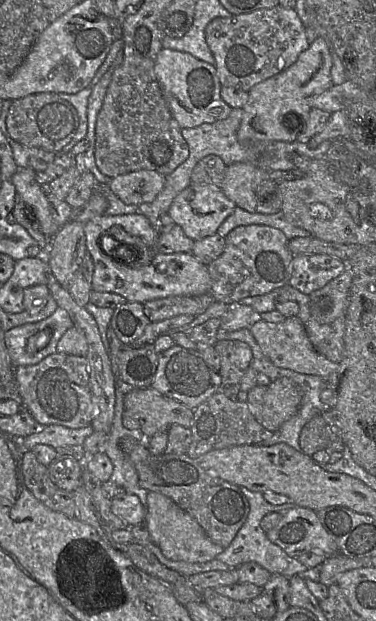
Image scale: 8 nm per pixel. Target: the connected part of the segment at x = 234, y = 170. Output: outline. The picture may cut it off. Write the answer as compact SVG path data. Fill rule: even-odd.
M232 163L226 166L221 190L236 207L255 212L256 188L267 179L267 172L251 163Z

